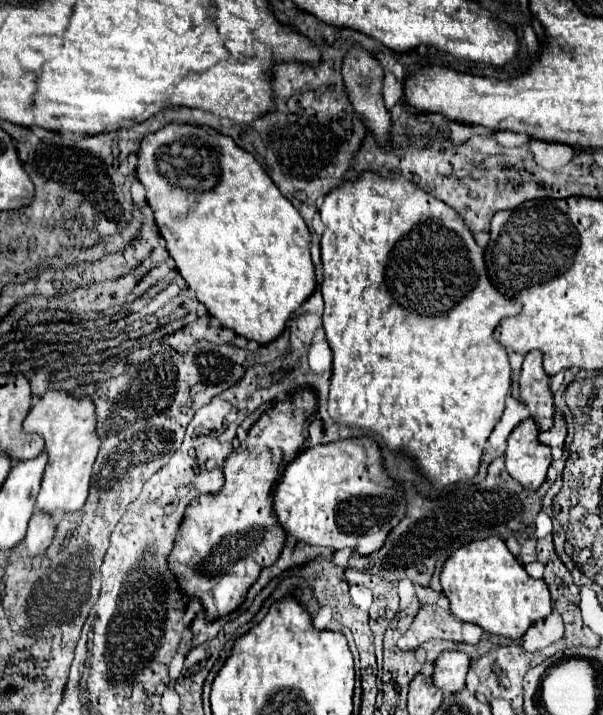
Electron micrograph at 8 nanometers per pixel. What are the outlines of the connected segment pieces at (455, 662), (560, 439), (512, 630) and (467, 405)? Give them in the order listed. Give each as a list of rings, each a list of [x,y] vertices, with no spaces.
[[[442,652],[434,662],[434,686],[444,694],[456,694],[466,686],[470,658],[464,652]]]
[[[556,412],[554,414],[554,426],[548,432],[540,434],[540,442],[550,446],[550,448],[554,448],[554,446],[562,448],[564,446],[564,438],[566,438],[566,422],[564,422],[562,414]]]
[[[496,536],[486,538],[486,540],[476,540],[468,546],[458,548],[454,552],[454,556],[450,556],[450,560],[446,560],[442,574],[440,574],[440,582],[442,582],[444,596],[450,600],[450,610],[454,612],[454,616],[458,620],[478,624],[486,632],[496,634],[496,636],[520,640],[534,622],[544,620],[552,614],[552,600],[550,600],[550,592],[546,588],[546,582],[534,580],[532,576],[528,576],[524,566],[506,548],[504,540],[500,540]]]
[[[362,174],[356,184],[342,184],[330,190],[324,198],[320,208],[320,218],[324,222],[322,234],[322,266],[324,266],[324,282],[322,282],[322,296],[324,296],[324,332],[334,356],[334,370],[332,370],[332,384],[330,384],[330,398],[328,398],[328,412],[340,426],[356,426],[362,430],[370,430],[378,434],[392,454],[402,454],[412,458],[416,472],[430,482],[432,488],[446,488],[450,484],[470,480],[476,476],[480,458],[486,446],[486,440],[500,420],[504,412],[504,398],[510,390],[510,364],[504,348],[498,348],[494,340],[494,328],[500,324],[502,318],[516,316],[520,312],[520,304],[516,300],[504,298],[496,288],[492,288],[486,266],[484,266],[484,250],[474,242],[472,232],[466,228],[462,218],[456,210],[446,206],[444,202],[436,200],[434,196],[422,192],[408,180],[390,180],[378,174]]]

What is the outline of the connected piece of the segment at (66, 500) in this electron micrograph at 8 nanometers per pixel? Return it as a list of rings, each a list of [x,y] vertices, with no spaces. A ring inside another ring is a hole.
[[[46,392],[24,420],[26,434],[38,434],[44,438],[44,452],[48,454],[42,488],[36,498],[36,510],[54,514],[58,510],[70,514],[80,510],[88,498],[92,466],[100,448],[100,440],[94,432],[94,404],[88,398],[74,400],[66,392]]]

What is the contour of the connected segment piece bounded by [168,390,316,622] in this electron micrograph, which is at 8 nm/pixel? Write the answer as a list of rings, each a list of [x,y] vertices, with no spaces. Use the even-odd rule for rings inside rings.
[[[298,390],[288,400],[276,402],[274,408],[266,410],[250,428],[246,440],[240,442],[240,446],[224,460],[224,486],[214,494],[204,494],[198,500],[192,500],[184,512],[174,546],[168,554],[168,564],[170,572],[176,578],[178,590],[186,596],[188,602],[194,598],[200,600],[202,614],[208,622],[232,614],[244,602],[250,586],[256,582],[262,568],[272,566],[278,560],[280,550],[284,548],[284,530],[272,512],[272,490],[280,480],[284,468],[294,460],[302,444],[306,442],[308,416],[312,410],[314,418],[314,408],[316,396],[312,390]]]

